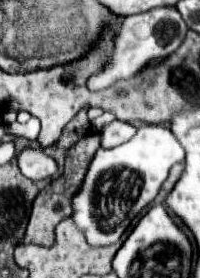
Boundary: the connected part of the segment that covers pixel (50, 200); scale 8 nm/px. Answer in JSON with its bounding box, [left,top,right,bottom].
[24,134,100,246]

